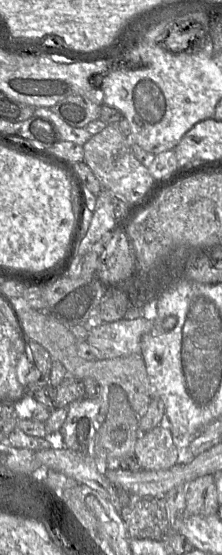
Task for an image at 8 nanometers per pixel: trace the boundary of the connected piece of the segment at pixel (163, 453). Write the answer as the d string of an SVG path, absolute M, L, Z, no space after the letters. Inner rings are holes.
M168 421L167 426L160 425L150 430L149 432L142 433L141 437L138 439L136 443L134 455L140 466L146 470L151 471L165 470L170 469L173 466L177 465L179 463L179 450L177 449L176 444L174 442L173 434L170 428L168 427Z

